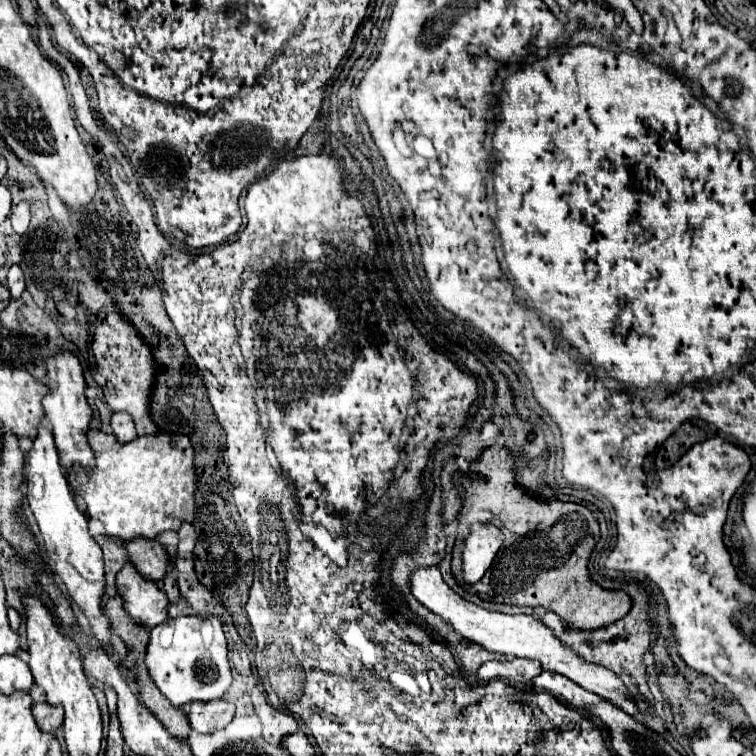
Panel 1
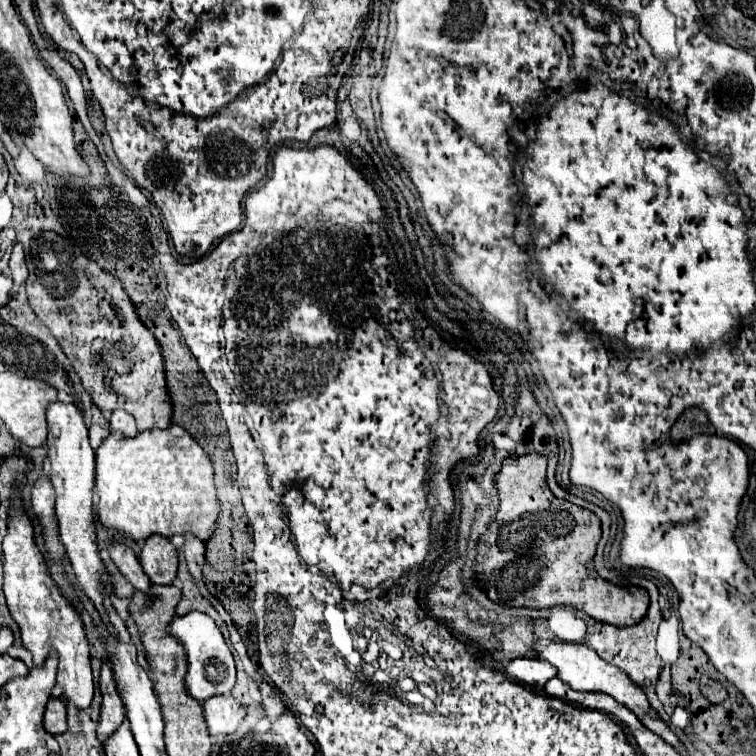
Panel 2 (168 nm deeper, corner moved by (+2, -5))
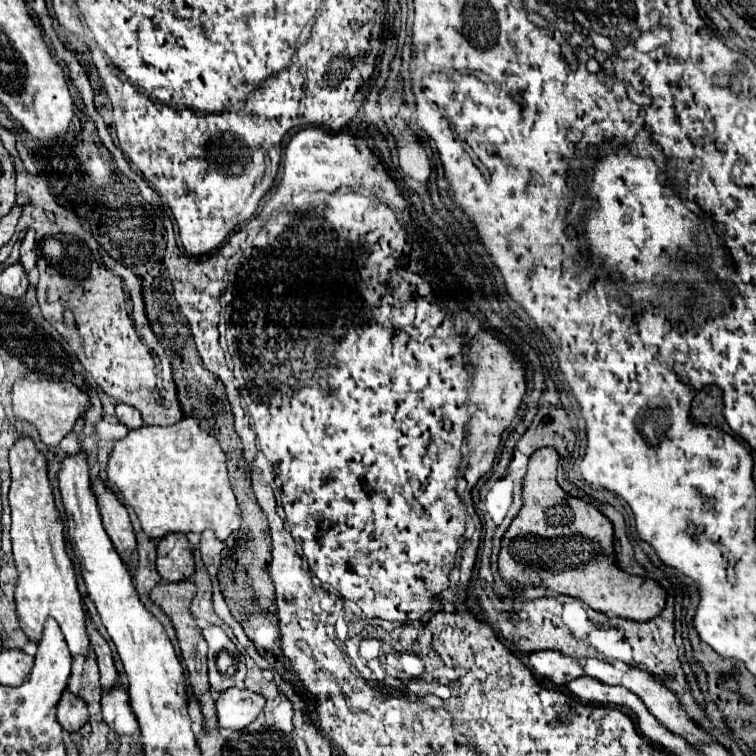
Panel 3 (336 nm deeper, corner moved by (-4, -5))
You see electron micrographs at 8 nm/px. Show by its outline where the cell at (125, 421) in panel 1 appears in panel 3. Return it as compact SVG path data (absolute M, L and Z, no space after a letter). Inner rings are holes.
M118 404L116 406L116 416L128 428L140 428L140 426L144 426L144 422L140 418L140 412L136 408L128 406L128 404Z

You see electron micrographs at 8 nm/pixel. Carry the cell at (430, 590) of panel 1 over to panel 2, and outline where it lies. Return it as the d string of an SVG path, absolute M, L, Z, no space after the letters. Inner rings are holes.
M548 642L536 644L536 656L540 660L548 660L550 664L554 664L558 668L558 678L564 680L566 684L570 684L574 690L586 690L586 692L604 692L610 694L614 700L618 700L620 704L628 706L644 726L648 726L648 730L652 730L654 734L658 734L660 738L664 738L668 744L672 744L678 752L684 750L684 744L678 740L678 736L668 728L668 724L652 710L646 694L642 692L640 686L636 686L630 676L620 670L614 664L608 664L606 660L602 660L592 648L584 646L584 644L568 644L568 642Z

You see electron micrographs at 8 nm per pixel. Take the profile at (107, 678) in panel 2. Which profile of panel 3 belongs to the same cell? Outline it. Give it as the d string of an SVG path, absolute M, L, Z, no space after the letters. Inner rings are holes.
M88 616L88 622L86 622L86 628L88 628L88 634L90 634L90 644L92 644L92 648L94 648L94 652L96 652L96 658L98 658L102 690L104 690L104 692L110 692L110 690L116 688L118 682L120 682L120 676L118 676L116 666L114 666L114 660L112 660L110 646L108 646L108 642L98 634L98 630L96 630L96 626L92 624L90 616Z

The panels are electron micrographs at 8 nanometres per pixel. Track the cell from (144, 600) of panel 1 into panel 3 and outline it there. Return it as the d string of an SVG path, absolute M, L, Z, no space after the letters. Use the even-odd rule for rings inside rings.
M100 478L92 480L92 488L94 488L96 496L98 496L102 522L104 522L104 528L106 528L116 552L120 556L124 556L128 552L132 554L136 550L136 536L134 536L134 528L132 528L132 522L130 522L130 516L128 516L126 508L102 484Z

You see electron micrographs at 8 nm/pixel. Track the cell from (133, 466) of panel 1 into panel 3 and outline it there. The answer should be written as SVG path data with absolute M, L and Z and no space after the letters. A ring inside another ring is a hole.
M182 418L170 426L142 426L130 430L110 452L106 466L110 488L130 506L142 530L160 540L170 532L212 530L226 540L240 526L240 510L228 482L226 456L214 436L200 430L196 418Z

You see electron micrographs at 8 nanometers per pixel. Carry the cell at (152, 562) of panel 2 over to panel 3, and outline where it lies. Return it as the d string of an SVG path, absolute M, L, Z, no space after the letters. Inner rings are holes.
M168 534L158 542L156 570L166 582L188 580L194 572L192 548L186 540L186 534Z

